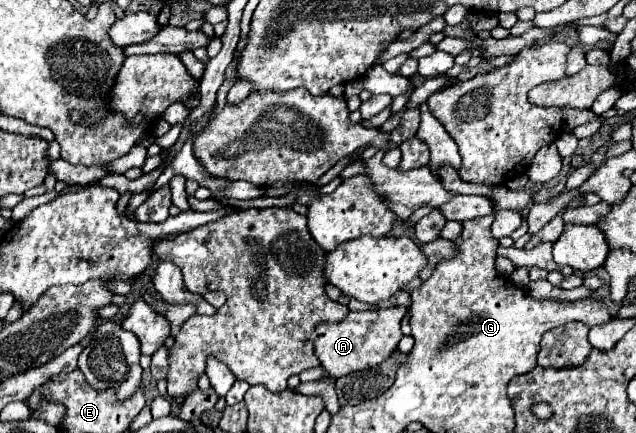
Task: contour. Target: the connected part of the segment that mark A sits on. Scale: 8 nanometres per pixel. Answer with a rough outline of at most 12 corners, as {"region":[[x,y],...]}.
{"region":[[405,306],[319,324],[315,356],[333,378],[375,368],[403,338]]}

